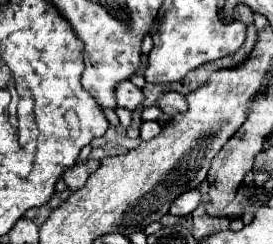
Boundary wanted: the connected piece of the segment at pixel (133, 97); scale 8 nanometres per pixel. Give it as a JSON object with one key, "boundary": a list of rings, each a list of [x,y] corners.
{"boundary":[[[123,81],[123,83],[117,85],[117,89],[115,89],[115,103],[117,103],[117,107],[133,111],[141,101],[143,101],[141,89],[135,87],[131,81]]]}

